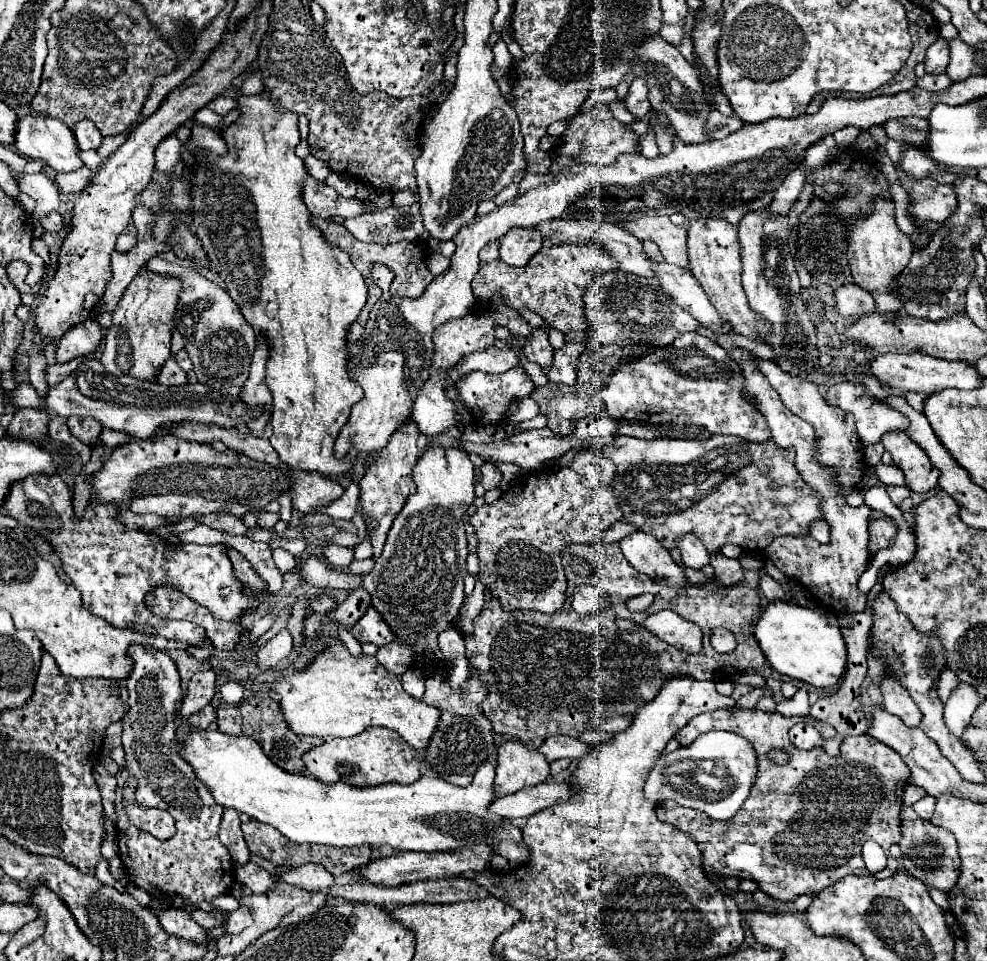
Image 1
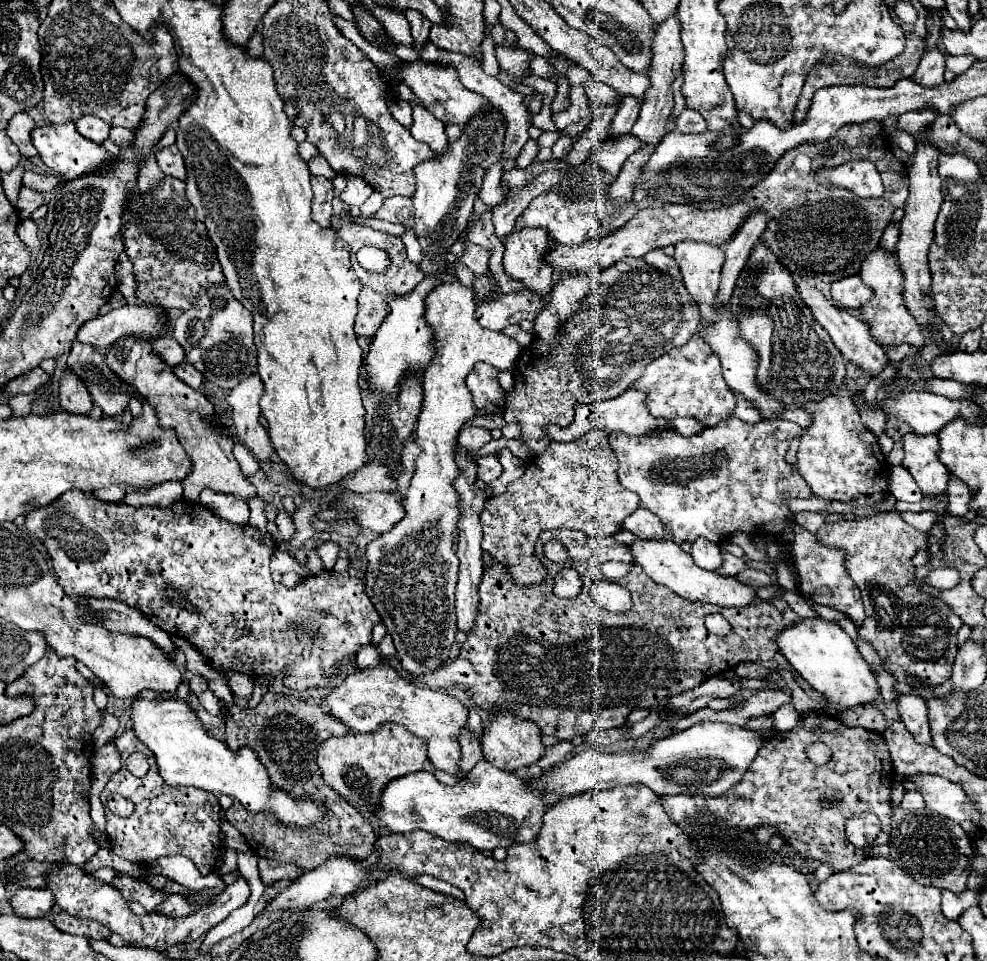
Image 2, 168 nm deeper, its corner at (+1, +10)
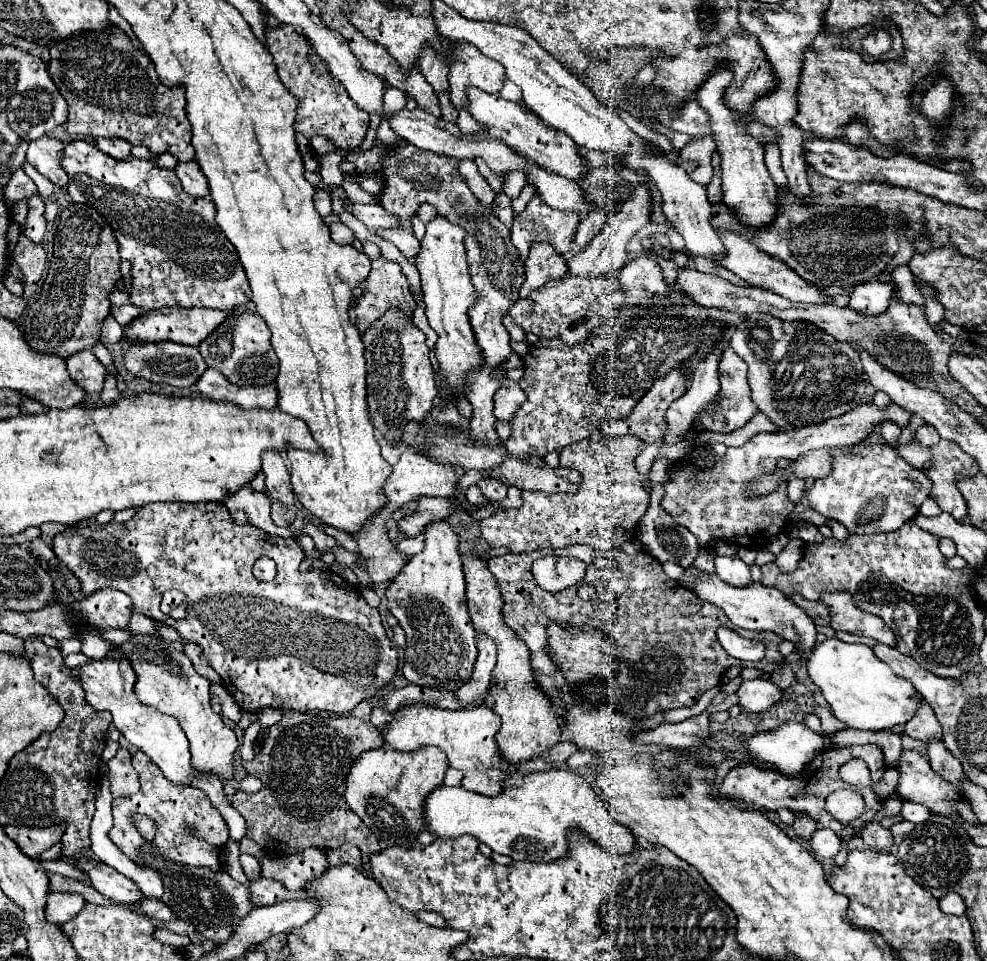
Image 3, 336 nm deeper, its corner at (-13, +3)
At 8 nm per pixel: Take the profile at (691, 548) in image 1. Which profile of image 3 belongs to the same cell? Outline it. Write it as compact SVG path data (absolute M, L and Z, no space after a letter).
M716 556L716 574L730 586L744 588L744 586L752 584L750 566L746 562L742 562L738 556L734 556L734 558Z

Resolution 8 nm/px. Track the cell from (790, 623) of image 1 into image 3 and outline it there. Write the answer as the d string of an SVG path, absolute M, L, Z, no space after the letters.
M828 638L814 646L808 658L808 674L816 686L820 686L834 716L846 724L846 728L860 730L890 730L912 720L920 706L920 694L906 678L896 676L890 666L878 660L870 646L846 644L838 638Z

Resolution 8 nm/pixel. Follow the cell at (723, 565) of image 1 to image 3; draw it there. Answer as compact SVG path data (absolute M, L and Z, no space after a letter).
M790 596L798 606L804 608L804 612L818 624L818 626L830 626L830 608L826 604L818 602L808 602L802 600L802 596Z

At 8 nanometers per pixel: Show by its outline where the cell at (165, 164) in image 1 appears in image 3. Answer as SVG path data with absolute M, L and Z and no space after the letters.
M186 162L186 164L178 164L176 166L176 176L180 178L182 182L182 188L190 194L190 196L198 196L198 198L206 198L210 194L210 188L208 188L208 180L206 176L202 174L198 162Z

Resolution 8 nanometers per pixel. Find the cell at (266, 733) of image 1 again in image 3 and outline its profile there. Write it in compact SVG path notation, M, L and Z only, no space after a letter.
M282 712L282 720L258 732L254 740L254 760L244 762L248 774L262 780L262 790L256 794L238 792L232 806L246 820L246 836L258 842L264 854L282 858L304 848L330 850L340 844L354 844L362 852L362 870L370 870L370 854L380 850L378 838L350 812L344 800L346 776L362 752L384 746L384 736L378 728L360 718L334 716L318 718L300 712Z

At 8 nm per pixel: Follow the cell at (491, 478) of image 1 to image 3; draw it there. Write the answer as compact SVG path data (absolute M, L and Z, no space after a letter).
M480 480L478 482L478 488L482 490L482 494L490 500L490 502L496 502L496 500L504 500L506 498L506 492L508 488L504 484L498 484L498 480Z

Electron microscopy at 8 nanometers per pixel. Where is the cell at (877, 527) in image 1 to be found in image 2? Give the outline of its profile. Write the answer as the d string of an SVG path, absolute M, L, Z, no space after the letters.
M898 511L890 513L878 513L872 517L858 517L854 521L834 521L826 523L816 537L832 547L844 547L846 549L846 569L852 581L858 585L862 593L862 601L866 607L866 621L862 627L858 627L858 635L862 641L870 643L874 651L880 655L882 665L886 671L890 671L896 681L908 683L908 685L920 685L920 687L936 687L942 685L950 673L952 673L952 661L956 657L956 633L962 625L960 617L954 617L954 613L942 603L936 601L936 597L928 597L920 593L918 581L912 577L914 565L910 559L916 551L926 547L926 533L920 533L912 529Z

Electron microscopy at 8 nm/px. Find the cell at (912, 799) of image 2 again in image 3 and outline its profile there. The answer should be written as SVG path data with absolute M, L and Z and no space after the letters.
M904 802L902 816L904 816L904 820L908 820L912 824L922 824L924 820L930 818L930 810L922 804L916 804L916 802Z

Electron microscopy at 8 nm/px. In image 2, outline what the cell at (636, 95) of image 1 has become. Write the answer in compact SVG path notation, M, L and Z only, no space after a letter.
M622 97L620 101L620 109L618 113L614 115L612 119L612 135L620 135L620 133L630 133L636 117L638 117L638 111L640 111L640 105L642 101L638 101L636 97Z

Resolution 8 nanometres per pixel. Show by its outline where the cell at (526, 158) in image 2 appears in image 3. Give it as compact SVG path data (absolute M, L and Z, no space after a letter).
M510 172L502 182L502 192L514 200L520 196L524 184L526 184L526 176L522 176L522 172Z

